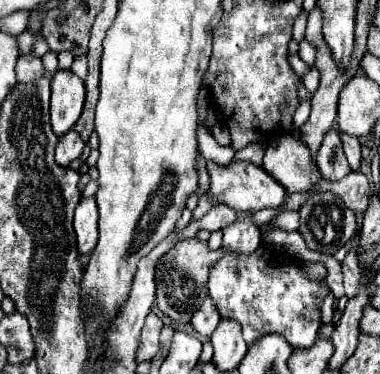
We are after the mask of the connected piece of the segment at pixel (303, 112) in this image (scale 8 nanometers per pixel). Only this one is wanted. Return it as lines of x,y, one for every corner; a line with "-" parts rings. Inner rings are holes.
301,98
299,108
295,110
295,116
293,116
295,126
297,126
297,128
299,128
299,126
303,126
303,124
305,124
305,120
307,120
307,116
309,116
309,100
307,100
307,98

